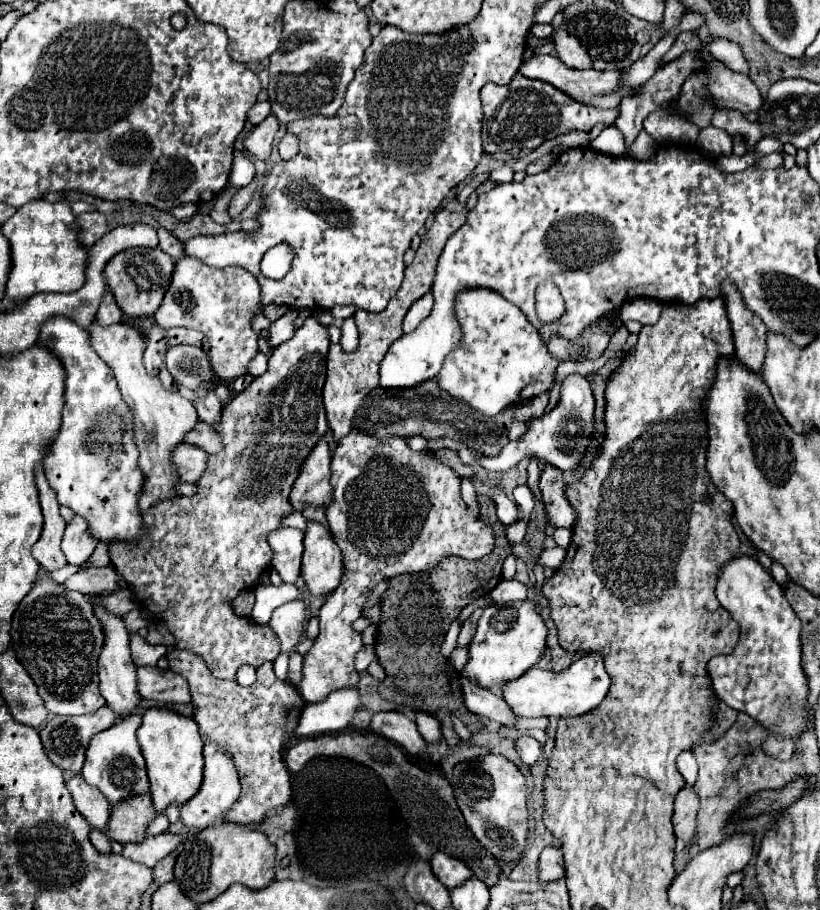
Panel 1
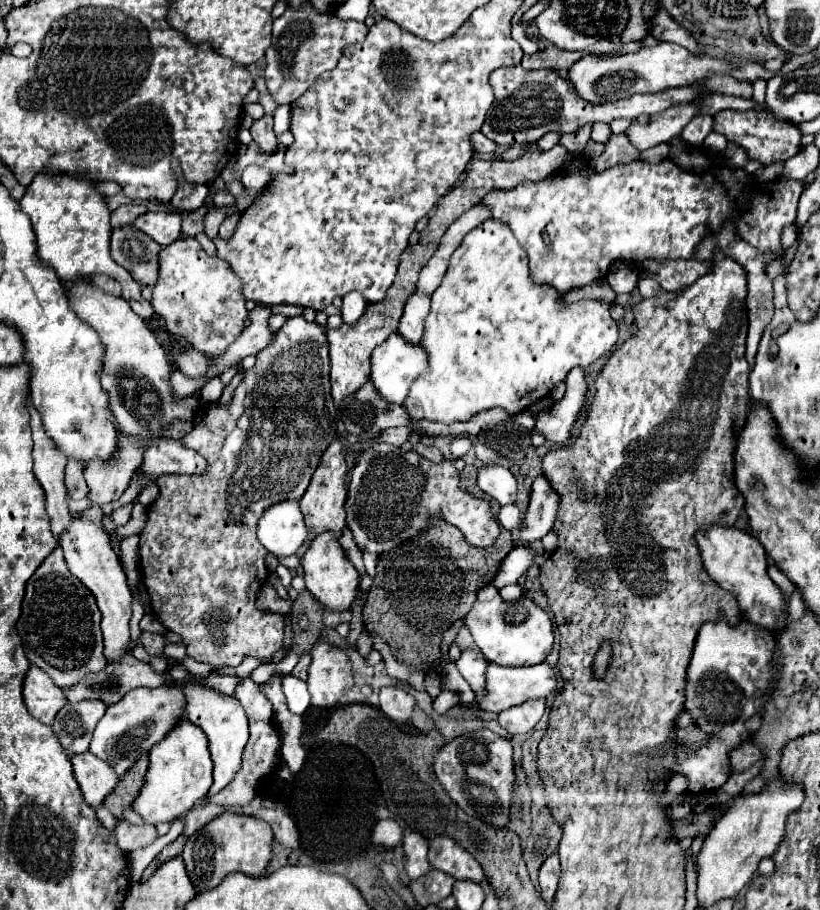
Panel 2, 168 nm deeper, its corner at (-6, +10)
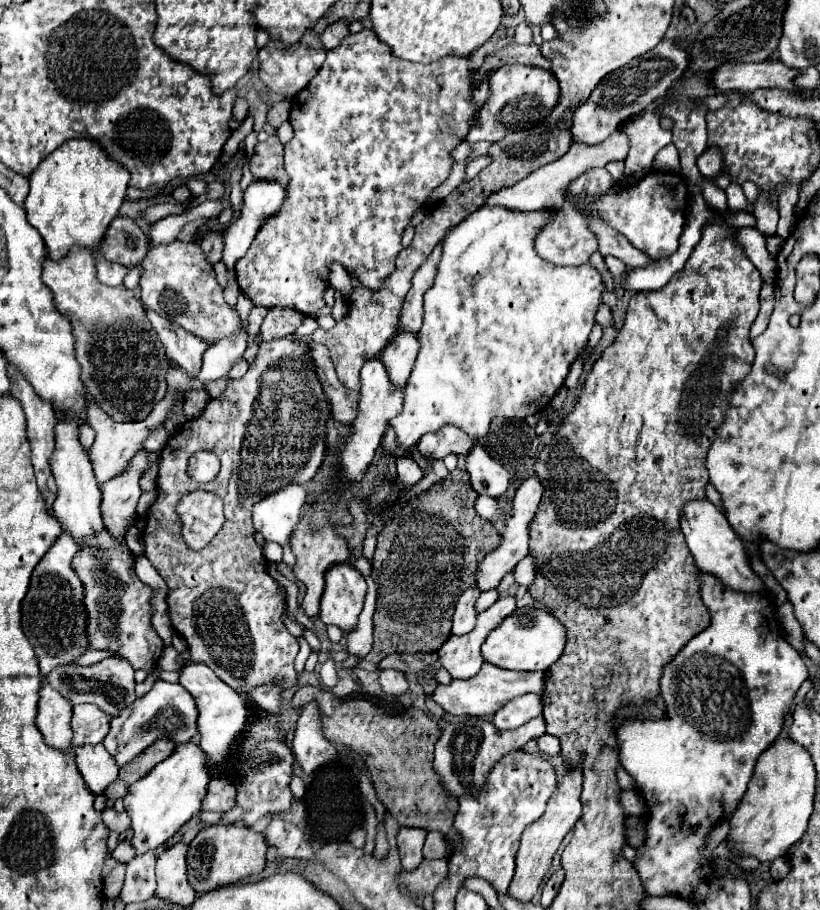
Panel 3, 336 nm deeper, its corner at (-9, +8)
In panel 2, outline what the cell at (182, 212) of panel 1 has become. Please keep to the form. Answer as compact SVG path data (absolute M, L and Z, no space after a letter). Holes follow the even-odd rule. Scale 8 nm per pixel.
M181 182L175 196L171 198L171 206L175 210L195 210L203 206L203 200L207 196L207 186L205 184L191 184L191 182Z

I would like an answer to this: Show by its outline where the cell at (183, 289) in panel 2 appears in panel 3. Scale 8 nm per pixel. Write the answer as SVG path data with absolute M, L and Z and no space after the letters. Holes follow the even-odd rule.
M172 242L152 246L142 262L142 302L166 320L180 324L186 332L200 336L208 344L216 344L224 336L232 336L240 328L240 314L226 304L224 290L216 280L214 266L208 264L204 250L190 242Z

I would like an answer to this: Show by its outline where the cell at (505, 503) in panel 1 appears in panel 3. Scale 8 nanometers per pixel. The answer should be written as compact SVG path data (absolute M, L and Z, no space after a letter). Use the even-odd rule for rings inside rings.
M474 444L472 452L466 456L466 470L470 474L470 484L478 494L502 498L510 486L510 474L494 462L482 444Z

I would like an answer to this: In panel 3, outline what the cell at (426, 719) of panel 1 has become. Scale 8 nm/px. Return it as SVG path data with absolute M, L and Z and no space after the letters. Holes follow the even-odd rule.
M484 664L482 670L474 680L452 680L448 686L440 684L432 698L444 708L444 712L452 716L490 716L500 710L500 706L508 704L508 700L514 700L516 696L536 692L544 692L544 672L514 672L514 670L504 670L496 668L492 664Z

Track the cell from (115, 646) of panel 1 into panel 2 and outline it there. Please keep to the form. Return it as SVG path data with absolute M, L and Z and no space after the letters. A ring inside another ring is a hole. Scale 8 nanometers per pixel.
M71 514L69 528L59 536L59 546L65 552L67 568L73 576L77 576L97 598L97 606L103 614L101 630L105 638L105 658L117 660L119 656L127 654L129 644L129 618L131 618L131 590L127 588L127 576L121 568L119 558L115 556L109 534L103 530L103 526L83 520L77 514Z

